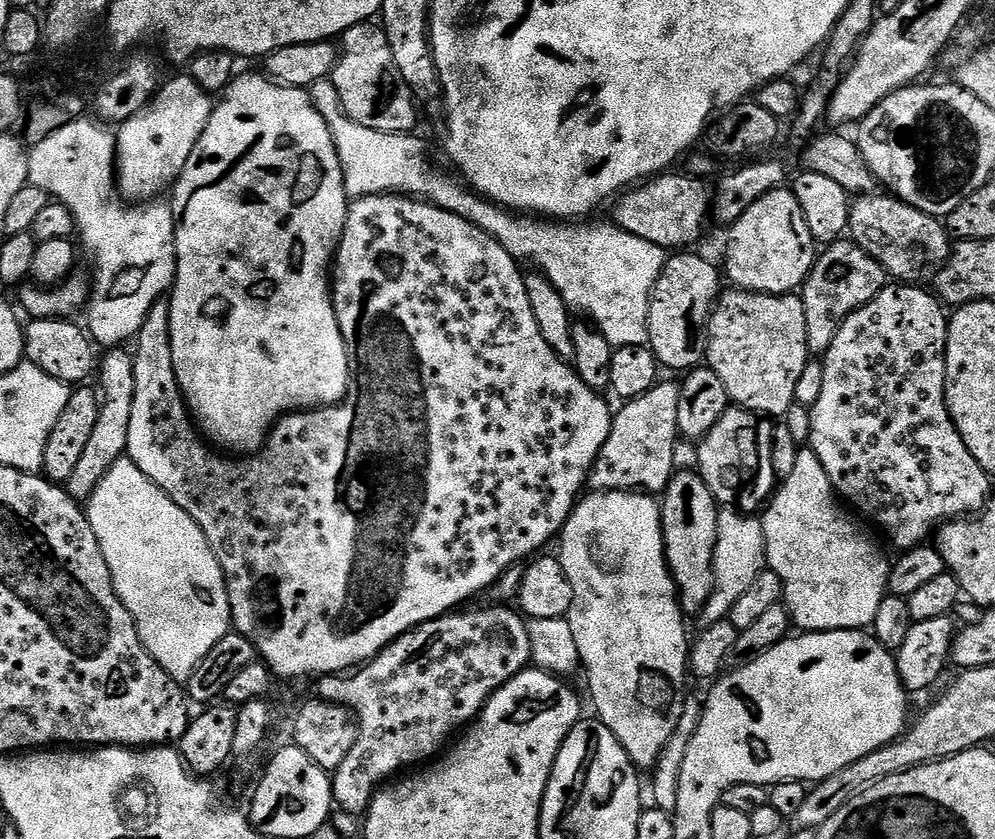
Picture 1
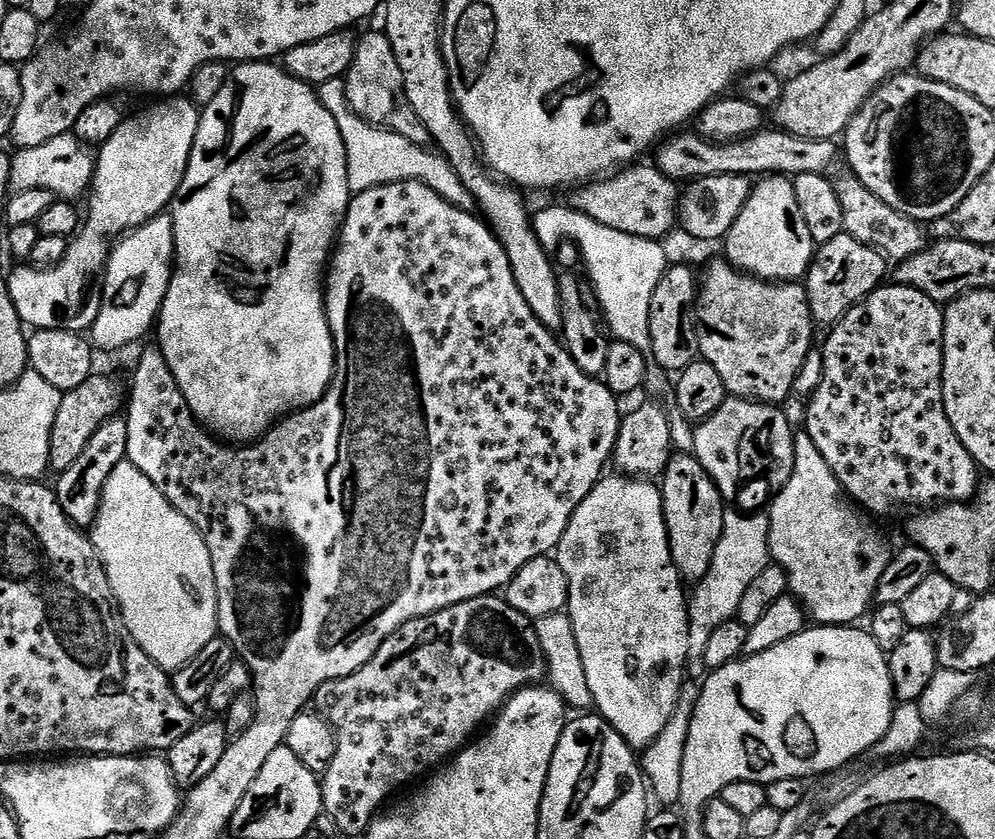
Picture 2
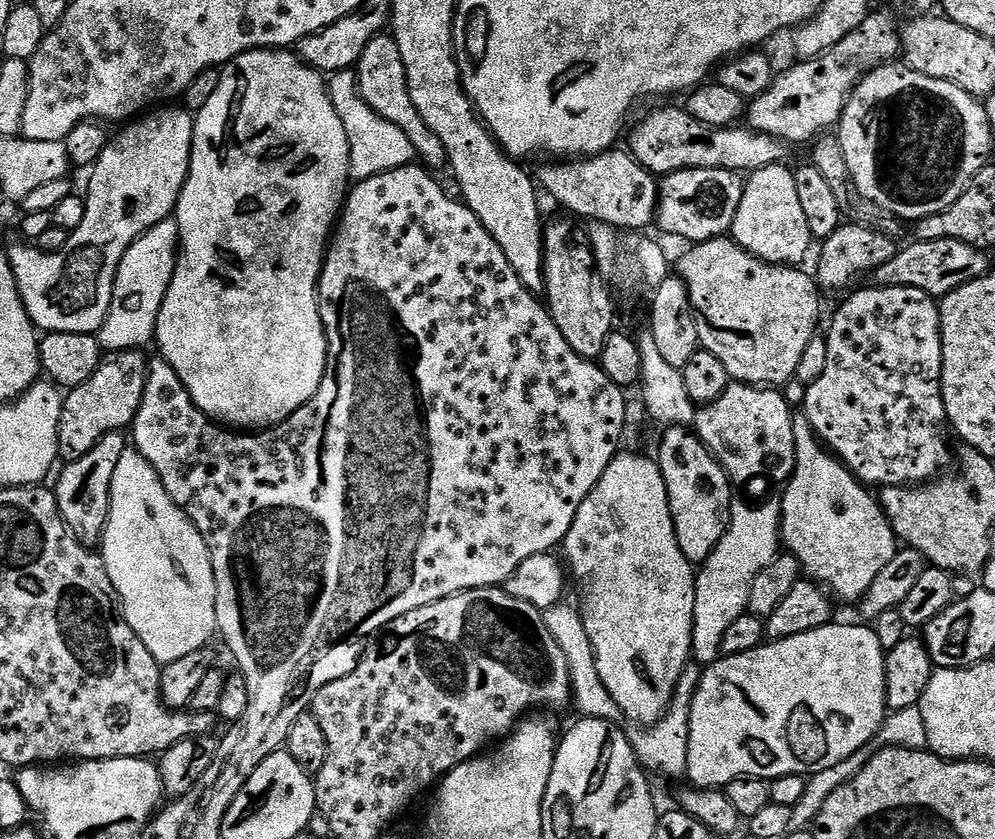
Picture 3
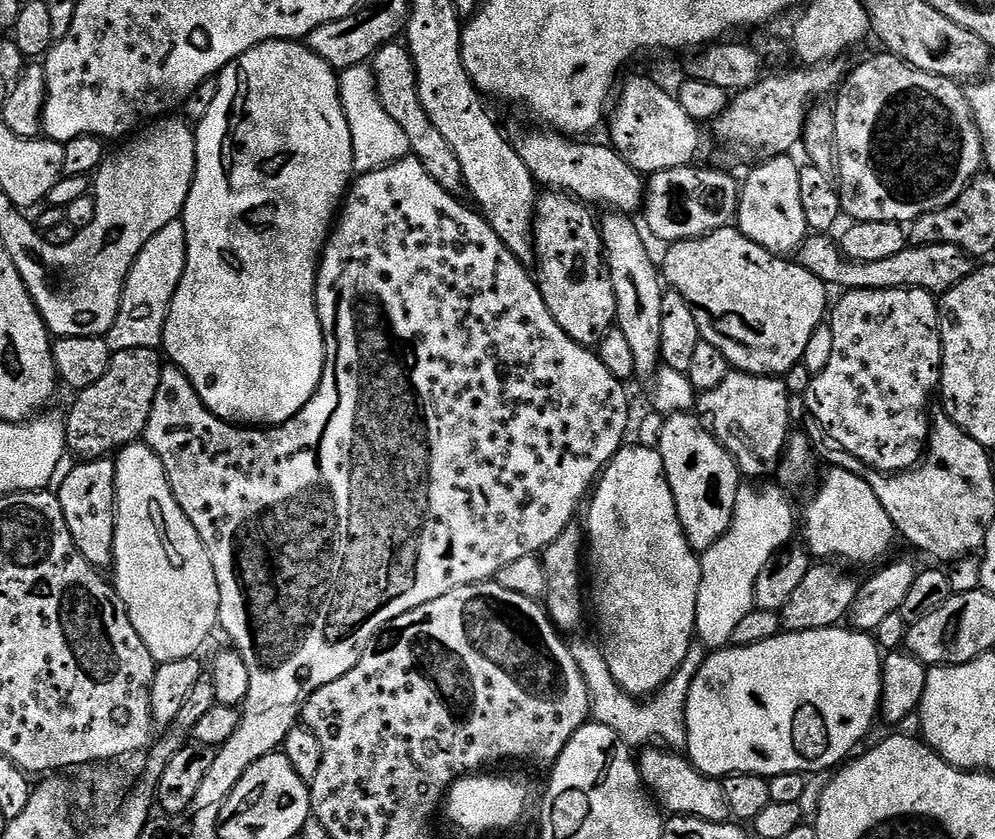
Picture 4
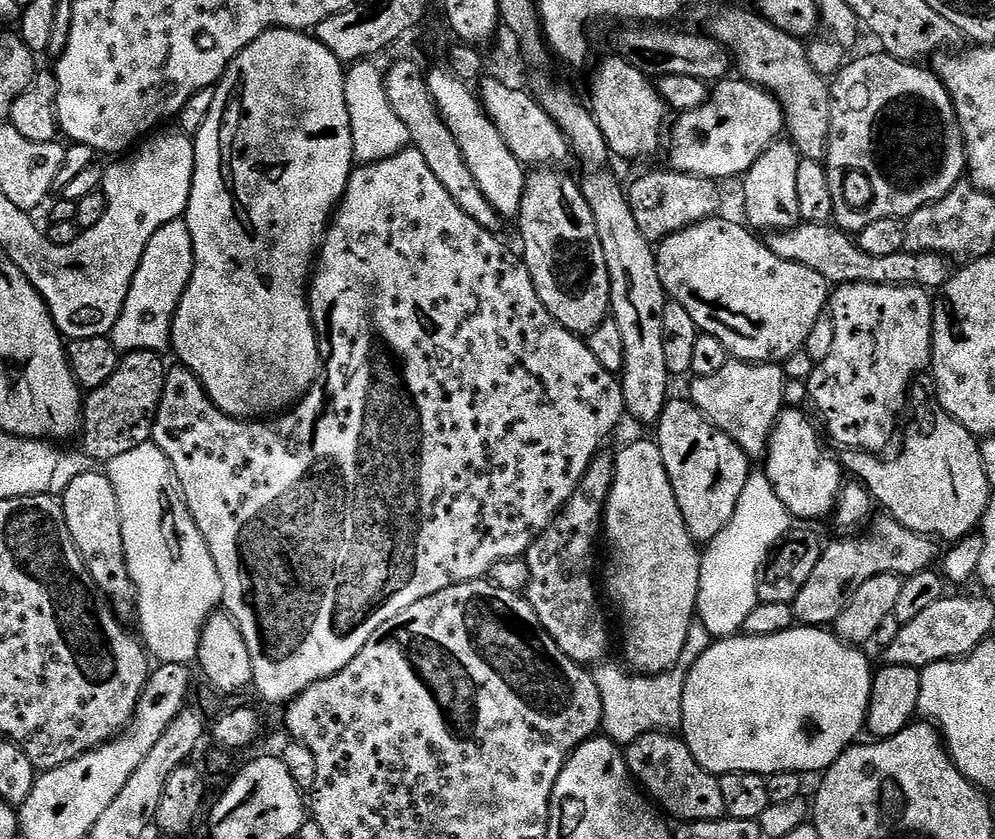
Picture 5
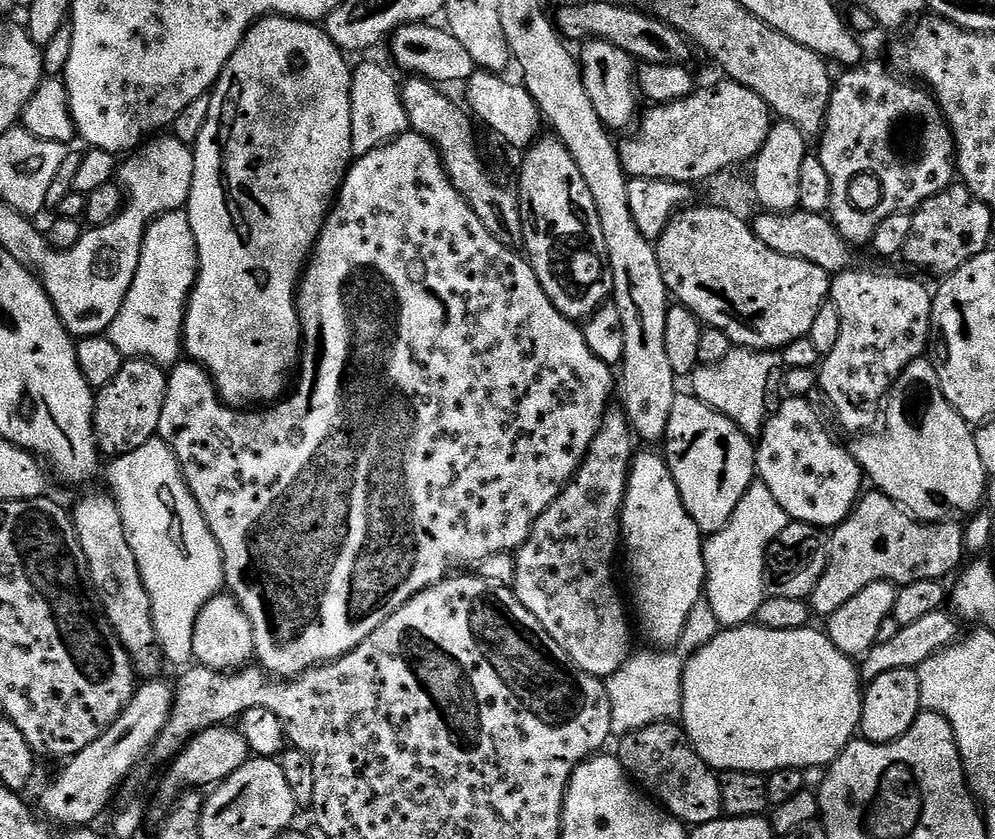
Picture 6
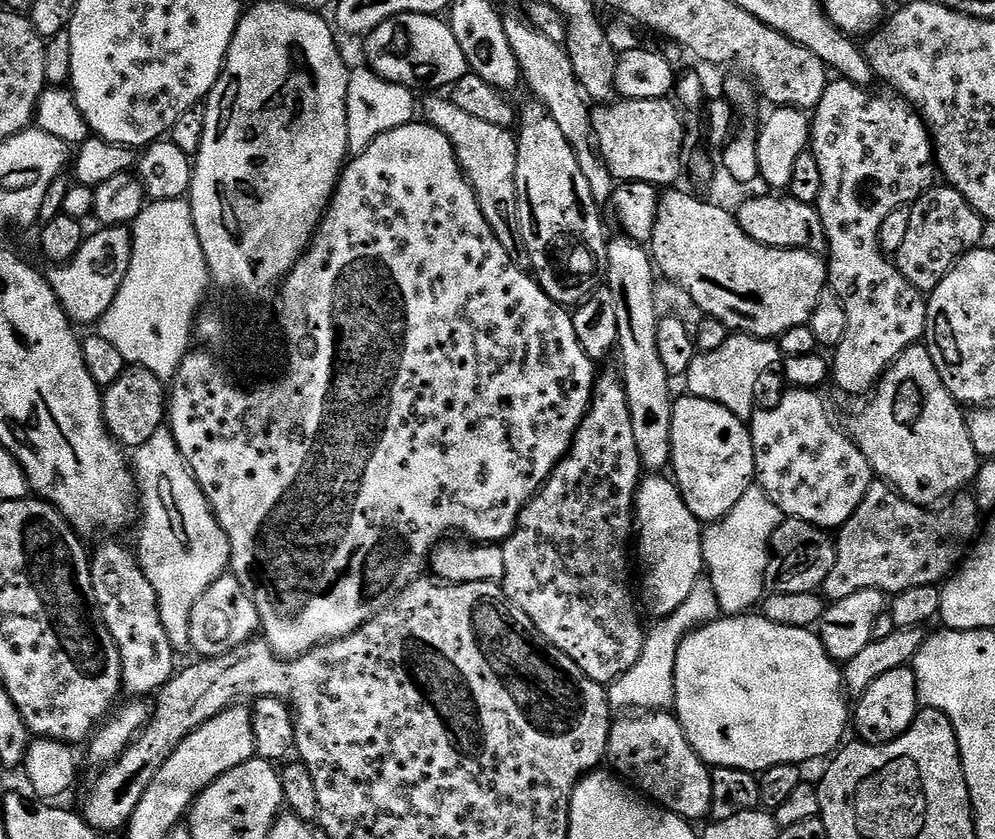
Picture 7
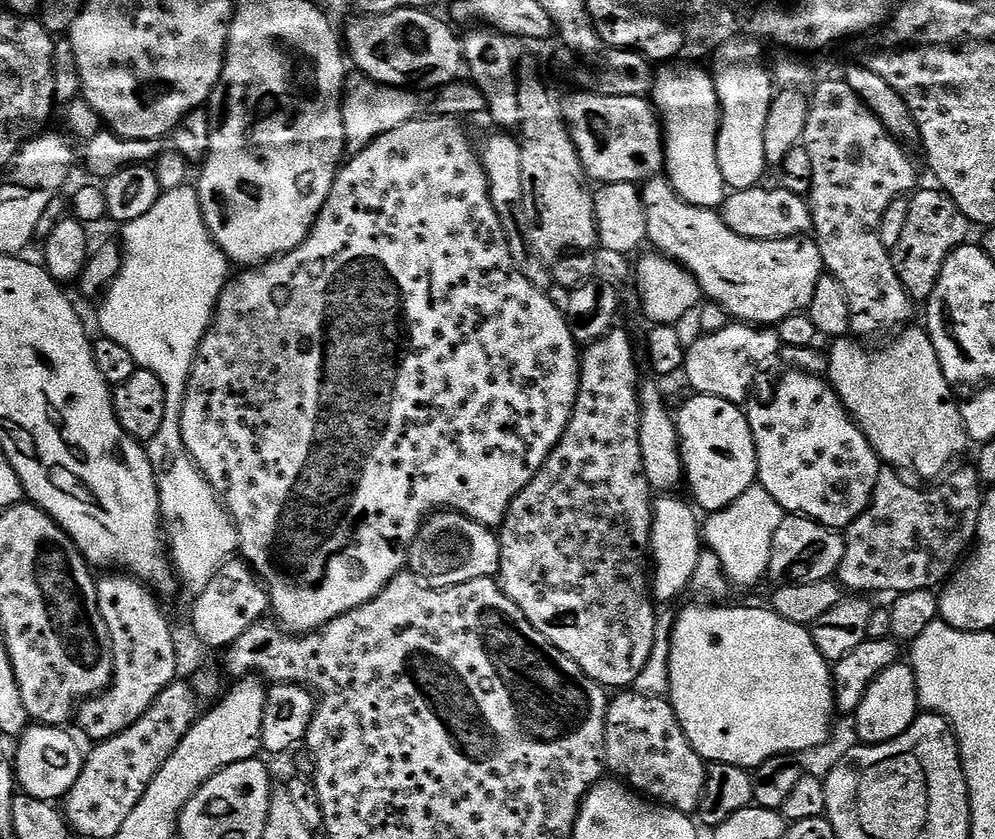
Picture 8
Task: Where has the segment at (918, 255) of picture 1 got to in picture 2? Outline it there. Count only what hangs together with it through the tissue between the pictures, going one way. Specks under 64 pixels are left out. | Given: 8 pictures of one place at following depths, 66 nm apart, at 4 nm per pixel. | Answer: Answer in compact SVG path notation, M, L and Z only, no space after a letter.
M837 171L831 177L831 181L834 194L838 194L838 202L842 202L842 222L847 235L858 238L860 242L870 245L871 248L878 249L892 262L910 258L926 247L926 232L925 229L924 232L920 229L923 228L921 221L911 220L906 214L894 210L894 206L886 206L882 198L866 190L866 186L852 171L843 171Z

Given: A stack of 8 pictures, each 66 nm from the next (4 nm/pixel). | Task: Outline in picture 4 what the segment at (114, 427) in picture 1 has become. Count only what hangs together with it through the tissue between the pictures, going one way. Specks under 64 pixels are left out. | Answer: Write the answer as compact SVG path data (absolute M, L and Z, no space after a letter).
M112 458L86 460L77 463L77 468L68 472L68 477L58 487L62 518L66 518L66 526L70 530L70 538L74 538L74 546L95 568L111 569L112 551L114 550L114 530L116 529L116 461Z

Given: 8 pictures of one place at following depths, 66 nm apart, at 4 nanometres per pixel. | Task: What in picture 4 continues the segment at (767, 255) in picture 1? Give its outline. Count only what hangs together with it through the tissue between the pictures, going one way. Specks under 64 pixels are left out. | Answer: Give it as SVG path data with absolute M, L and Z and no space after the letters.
M791 155L773 156L757 163L756 168L745 180L738 192L736 205L735 223L740 233L762 246L766 250L777 254L792 254L804 243L805 236L809 235L810 229L806 222L806 214L802 211L802 178L800 177L801 165L792 161Z

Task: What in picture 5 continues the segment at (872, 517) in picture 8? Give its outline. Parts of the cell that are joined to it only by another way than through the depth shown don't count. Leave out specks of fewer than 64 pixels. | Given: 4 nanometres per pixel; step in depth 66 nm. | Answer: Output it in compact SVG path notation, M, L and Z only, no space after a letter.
M878 516L859 534L848 534L845 540L832 540L829 544L827 541L823 545L818 566L814 566L810 578L806 578L806 586L802 586L800 593L792 599L793 617L801 625L810 628L835 625L838 614L846 610L850 598L854 598L854 594L858 594L858 589L865 582L870 582L870 578L878 578L878 574L907 578L929 571L935 565L932 563L936 560L938 544L933 537L902 526L893 516Z

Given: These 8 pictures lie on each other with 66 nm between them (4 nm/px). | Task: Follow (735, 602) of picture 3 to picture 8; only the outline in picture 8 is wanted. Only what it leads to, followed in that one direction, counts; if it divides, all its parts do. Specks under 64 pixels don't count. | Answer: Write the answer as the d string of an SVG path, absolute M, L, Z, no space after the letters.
M753 486L721 512L711 513L702 524L702 540L707 551L718 556L718 562L724 575L733 585L748 588L751 584L762 581L768 575L770 554L774 546L774 534L778 534L778 526L782 526L786 513L766 490Z

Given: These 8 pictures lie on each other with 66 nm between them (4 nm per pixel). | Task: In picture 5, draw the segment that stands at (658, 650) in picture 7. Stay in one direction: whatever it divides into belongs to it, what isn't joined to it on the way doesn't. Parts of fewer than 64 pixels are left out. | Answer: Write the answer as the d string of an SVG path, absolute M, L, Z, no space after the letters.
M693 622L686 638L686 646L682 646L682 658L678 658L674 667L655 674L637 674L627 667L619 668L616 664L608 664L609 662L597 663L594 675L598 694L602 694L603 735L618 745L627 746L647 732L679 733L684 726L682 694L686 690L686 678L694 662L698 662L698 658L706 654L713 640L714 637L704 624Z

